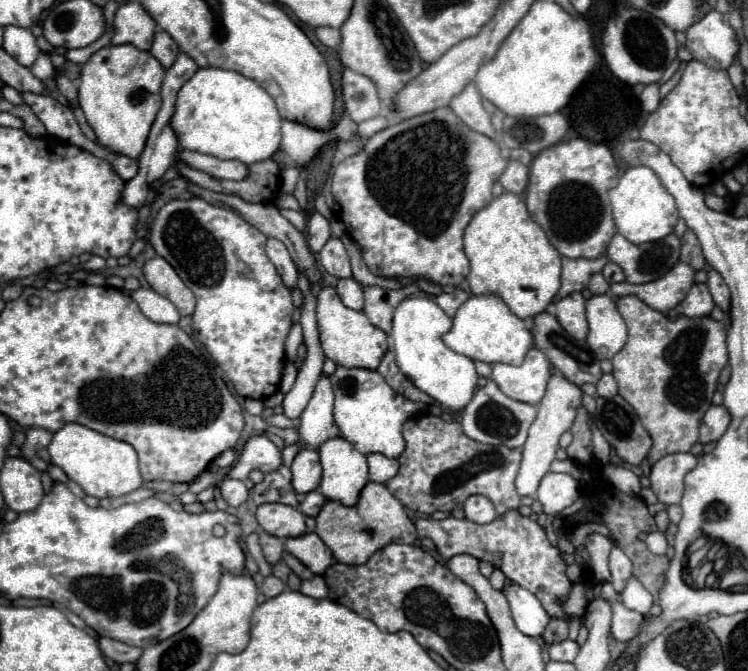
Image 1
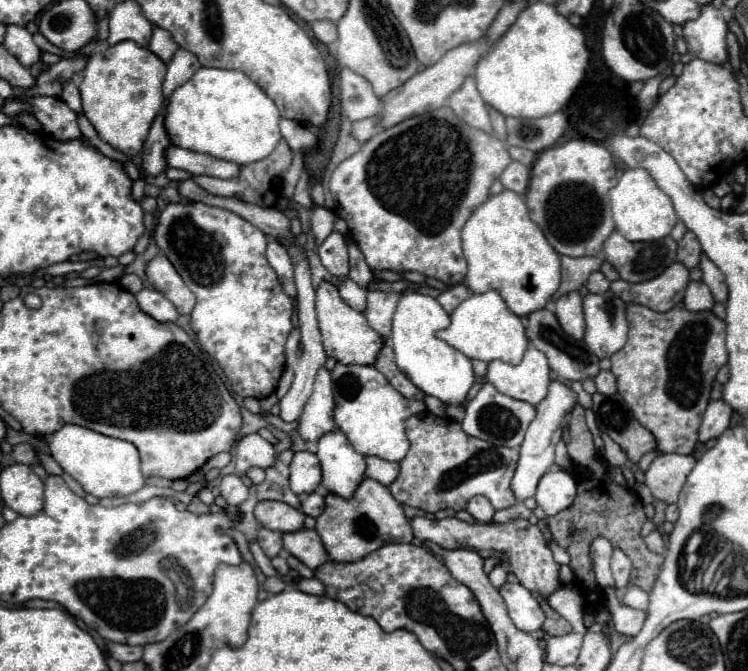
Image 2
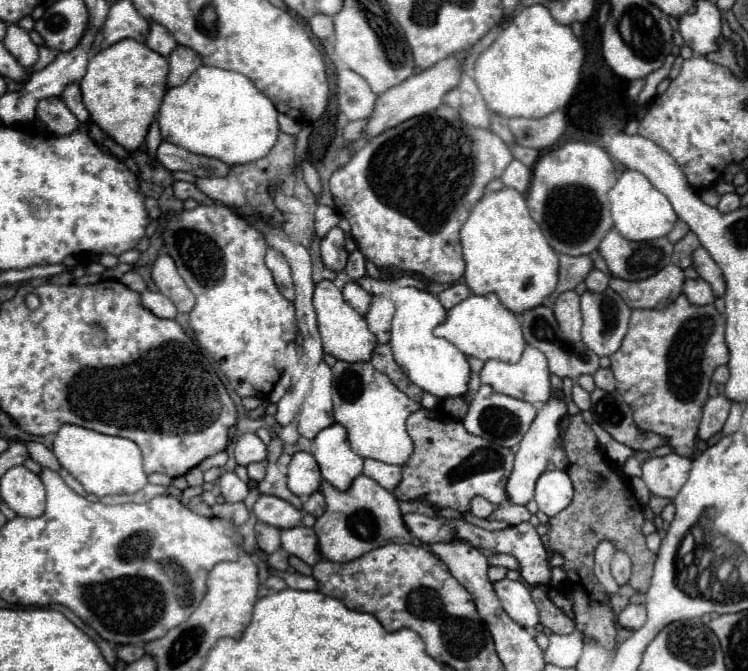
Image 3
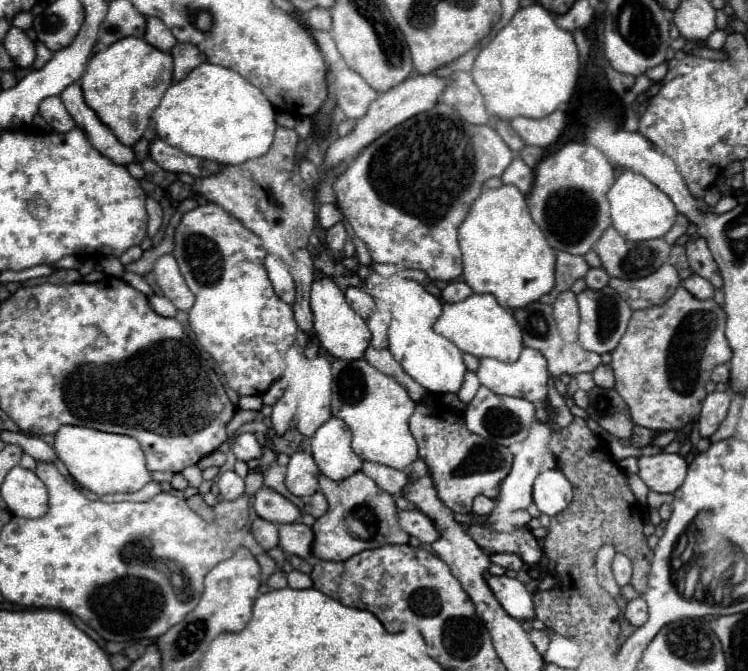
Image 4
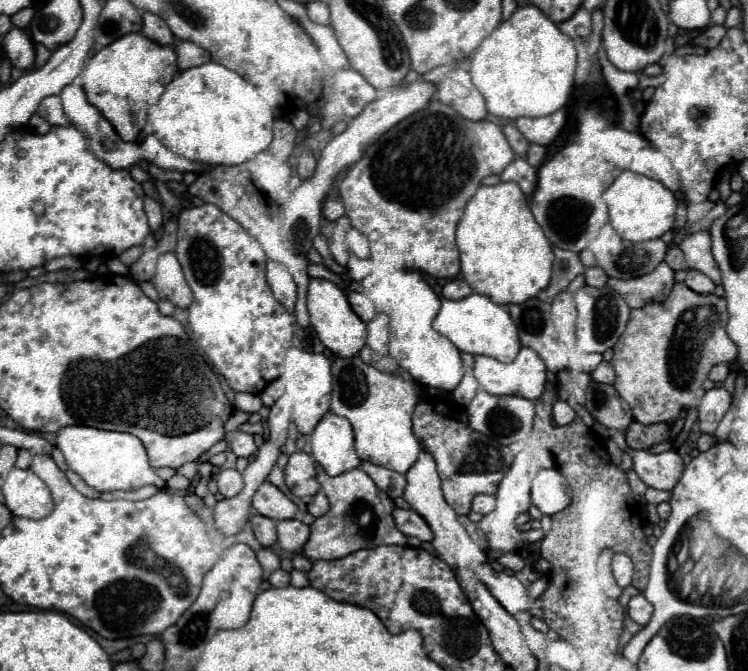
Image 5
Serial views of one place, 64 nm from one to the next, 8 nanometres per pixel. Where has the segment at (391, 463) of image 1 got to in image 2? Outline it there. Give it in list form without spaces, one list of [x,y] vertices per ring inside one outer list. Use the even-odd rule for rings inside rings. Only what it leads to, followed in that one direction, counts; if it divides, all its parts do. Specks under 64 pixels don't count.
[[[366,456],[366,476],[368,478],[372,478],[384,486],[390,486],[392,480],[398,476],[398,472],[400,472],[398,462],[388,462],[378,456]]]

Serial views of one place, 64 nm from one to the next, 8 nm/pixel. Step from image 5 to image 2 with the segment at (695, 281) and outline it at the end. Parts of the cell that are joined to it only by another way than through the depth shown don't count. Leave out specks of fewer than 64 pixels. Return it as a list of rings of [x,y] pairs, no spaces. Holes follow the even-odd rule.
[[[690,282],[684,296],[684,308],[690,312],[704,312],[712,310],[714,298],[710,294],[710,288],[704,282]]]

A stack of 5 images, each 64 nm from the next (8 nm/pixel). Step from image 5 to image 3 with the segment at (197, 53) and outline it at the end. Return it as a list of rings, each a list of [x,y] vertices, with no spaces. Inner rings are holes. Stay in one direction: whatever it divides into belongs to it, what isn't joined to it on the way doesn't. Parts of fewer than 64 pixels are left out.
[[[178,46],[168,56],[168,60],[170,60],[170,72],[168,72],[168,82],[166,82],[168,88],[174,88],[174,86],[184,84],[188,80],[188,76],[196,68],[200,68],[200,64],[202,64],[200,56],[194,50],[186,48],[186,46]]]

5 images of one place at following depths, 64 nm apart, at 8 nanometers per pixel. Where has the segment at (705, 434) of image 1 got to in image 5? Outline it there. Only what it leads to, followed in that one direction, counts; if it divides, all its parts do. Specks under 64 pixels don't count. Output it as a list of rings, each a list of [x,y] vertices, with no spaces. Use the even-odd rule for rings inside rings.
[[[712,388],[704,394],[702,404],[698,408],[698,422],[702,434],[714,434],[718,422],[724,418],[726,410],[730,408],[732,396],[726,388]]]

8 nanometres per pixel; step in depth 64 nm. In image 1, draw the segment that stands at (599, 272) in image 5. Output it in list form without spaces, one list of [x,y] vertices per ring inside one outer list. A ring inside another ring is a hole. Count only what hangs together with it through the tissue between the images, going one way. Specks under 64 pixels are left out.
[[[602,274],[592,276],[592,280],[590,280],[590,284],[588,284],[588,290],[590,290],[592,294],[606,294],[608,288],[610,288],[610,284],[604,280]]]

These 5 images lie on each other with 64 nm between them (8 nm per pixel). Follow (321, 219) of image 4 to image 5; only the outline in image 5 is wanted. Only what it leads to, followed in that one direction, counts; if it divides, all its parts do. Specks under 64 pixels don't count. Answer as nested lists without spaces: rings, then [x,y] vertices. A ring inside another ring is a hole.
[[[326,200],[322,212],[326,220],[338,220],[340,216],[344,216],[344,206],[340,204],[340,200]]]

